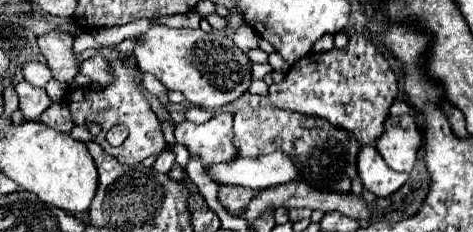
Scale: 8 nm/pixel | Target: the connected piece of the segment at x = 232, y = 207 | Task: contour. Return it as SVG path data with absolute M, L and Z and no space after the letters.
M219 184L219 192L217 198L221 202L221 206L231 214L231 216L241 216L241 208L245 208L245 204L249 204L249 200L253 200L257 192L249 190L249 188L229 188L227 184Z

